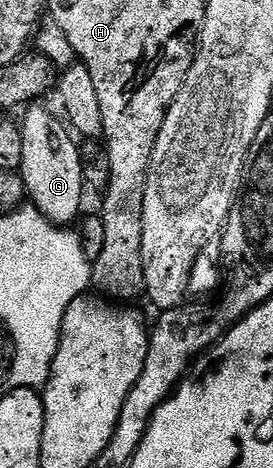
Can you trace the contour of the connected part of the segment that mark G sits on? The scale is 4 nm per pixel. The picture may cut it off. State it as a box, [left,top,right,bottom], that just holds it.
[19,106,86,225]

